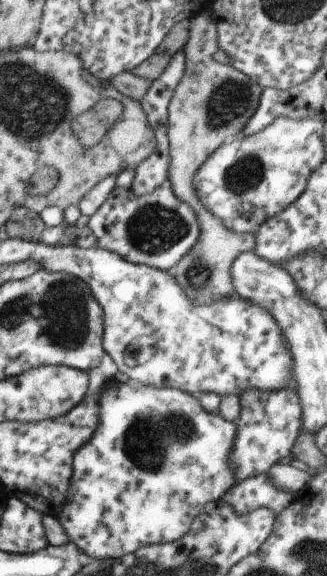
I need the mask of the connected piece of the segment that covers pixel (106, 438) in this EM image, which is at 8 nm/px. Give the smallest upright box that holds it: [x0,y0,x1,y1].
[56,374,237,560]

